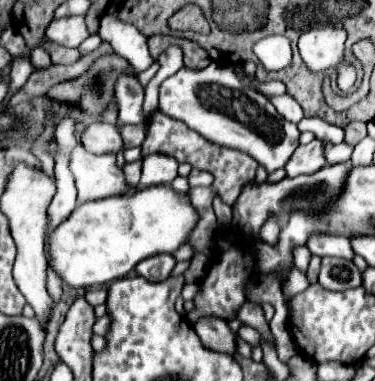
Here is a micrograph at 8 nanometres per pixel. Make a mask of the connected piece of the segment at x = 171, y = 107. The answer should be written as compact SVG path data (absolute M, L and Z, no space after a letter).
M211 62L203 70L183 66L159 86L159 110L185 122L213 144L247 152L267 170L267 174L283 168L291 152L299 146L297 126L279 116L275 106L261 92L241 86L231 64L221 66Z

